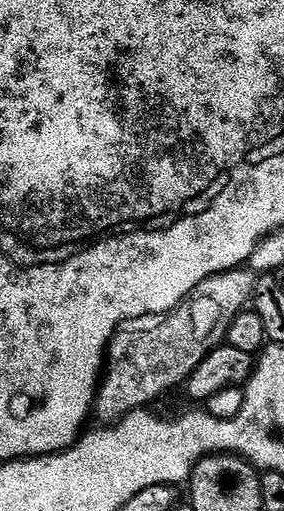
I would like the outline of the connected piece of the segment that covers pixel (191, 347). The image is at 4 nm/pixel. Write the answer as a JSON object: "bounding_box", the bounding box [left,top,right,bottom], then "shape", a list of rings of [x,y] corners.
{"bounding_box":[92,267,255,425],"shape":[[[245,267],[233,268],[230,272],[221,272],[210,276],[200,286],[196,286],[184,299],[165,316],[153,321],[151,328],[142,326],[123,326],[115,332],[106,350],[104,371],[98,385],[98,394],[94,398],[92,409],[95,417],[99,416],[103,425],[117,424],[122,417],[132,410],[153,405],[153,400],[161,398],[174,387],[185,385],[186,380],[204,362],[204,358],[213,348],[217,348],[226,338],[228,326],[251,303],[254,295],[255,273]]]}

